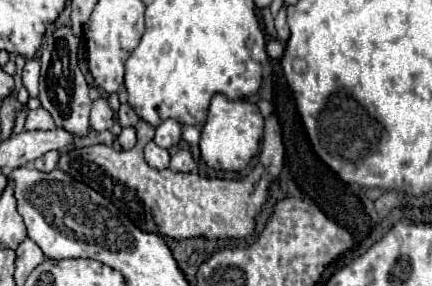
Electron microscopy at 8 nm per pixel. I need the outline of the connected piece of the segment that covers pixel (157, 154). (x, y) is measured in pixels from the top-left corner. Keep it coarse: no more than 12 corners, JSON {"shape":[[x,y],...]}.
{"shape":[[155,142],[145,146],[145,160],[151,168],[169,166],[169,152]]}

